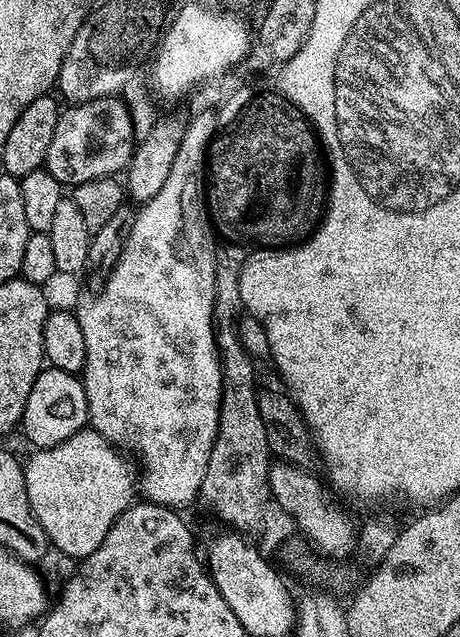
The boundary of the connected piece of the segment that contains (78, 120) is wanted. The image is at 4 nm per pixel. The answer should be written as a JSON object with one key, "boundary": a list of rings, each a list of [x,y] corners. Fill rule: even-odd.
{"boundary":[[[107,95],[89,103],[68,105],[61,110],[58,129],[54,129],[46,169],[61,185],[116,177],[132,160],[137,142],[131,113],[123,98]]]}

